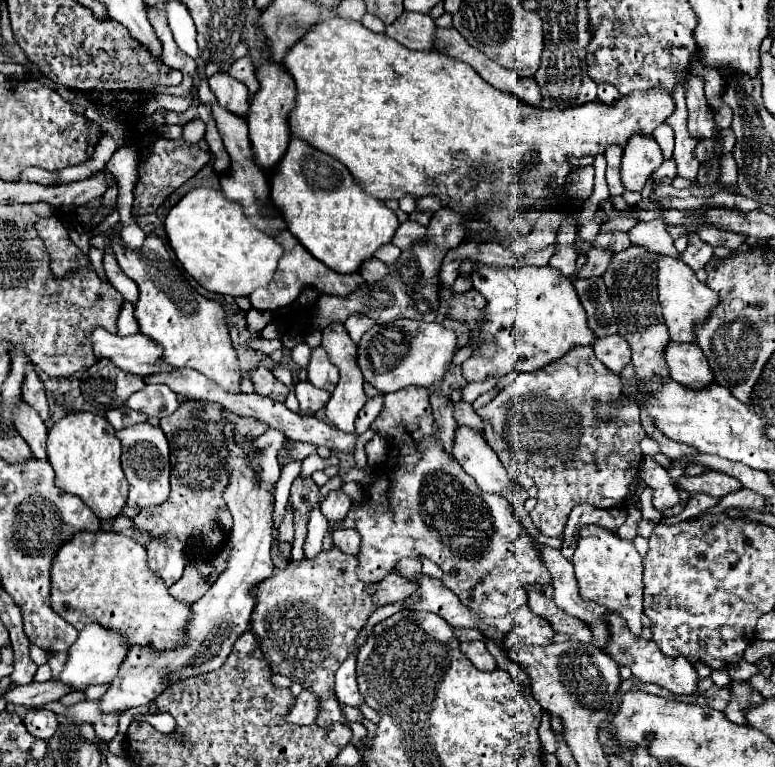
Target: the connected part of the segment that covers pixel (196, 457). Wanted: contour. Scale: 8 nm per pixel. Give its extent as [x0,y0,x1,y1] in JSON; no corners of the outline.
[133,399,229,603]

